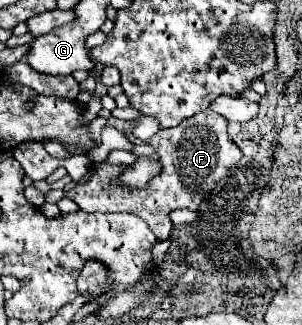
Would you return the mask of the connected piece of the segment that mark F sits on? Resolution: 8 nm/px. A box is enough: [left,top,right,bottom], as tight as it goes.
[65,110,241,240]

